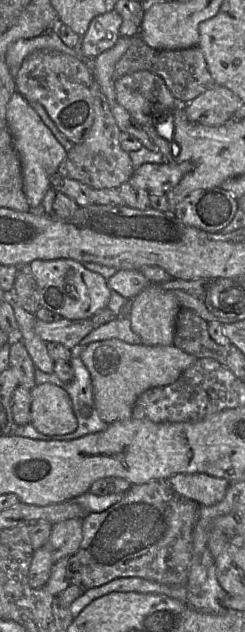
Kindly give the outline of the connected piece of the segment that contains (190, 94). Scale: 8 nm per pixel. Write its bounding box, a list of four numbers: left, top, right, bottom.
[113,33,216,104]

